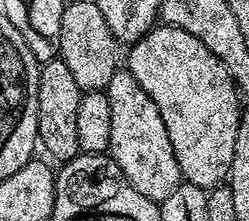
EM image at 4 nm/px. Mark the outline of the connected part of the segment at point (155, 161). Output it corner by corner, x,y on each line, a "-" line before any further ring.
119,68
114,73
104,92
108,96
108,105
112,112
109,157
114,159
128,184
132,184
132,188
136,188
140,196
148,196
148,200
161,204
168,196
172,196
172,192
176,192
179,182
183,181
183,176
176,164
176,152
172,152
172,140
168,140
168,128
164,128
160,108
152,104
152,96
148,96
148,92
144,92
144,88
136,84
136,76
132,76
126,68

